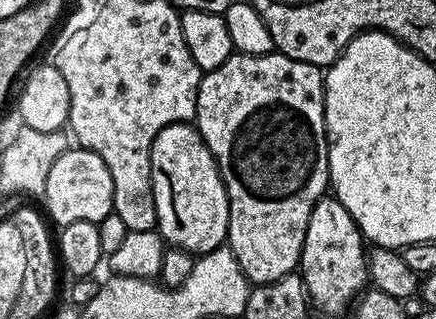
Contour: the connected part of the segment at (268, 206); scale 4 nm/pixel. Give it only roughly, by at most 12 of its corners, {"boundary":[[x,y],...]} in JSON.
{"boundary":[[230,55],[196,126],[257,285],[330,187],[323,68]]}

